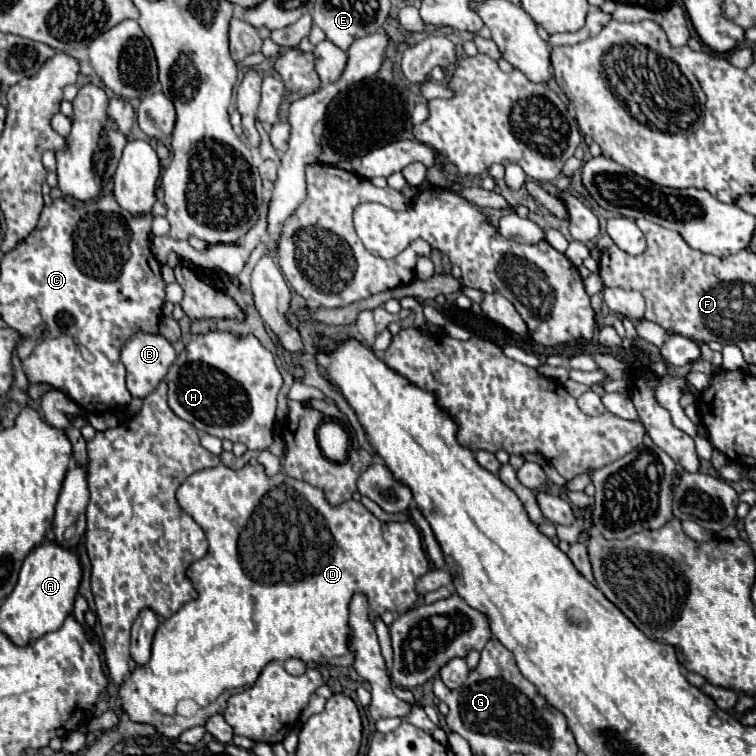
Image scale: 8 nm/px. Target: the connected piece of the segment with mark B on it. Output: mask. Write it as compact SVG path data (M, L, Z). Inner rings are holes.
M138 330L122 346L122 362L126 366L126 386L130 394L138 398L150 394L166 376L174 360L176 352L162 334Z

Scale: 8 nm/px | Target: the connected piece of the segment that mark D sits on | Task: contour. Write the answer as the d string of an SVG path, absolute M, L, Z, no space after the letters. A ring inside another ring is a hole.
M224 464L216 466L216 468L206 468L206 470L200 470L192 476L188 476L178 492L176 492L176 498L178 498L178 504L182 510L186 510L194 520L196 524L204 530L206 538L208 538L208 554L194 562L190 568L188 568L188 576L194 584L194 588L198 590L198 598L196 600L190 600L186 602L176 614L172 614L168 620L162 620L158 630L156 630L156 636L154 636L154 656L150 656L148 664L144 666L136 666L134 672L128 676L128 680L118 688L118 698L122 702L122 708L124 712L132 718L132 721L138 723L148 723L150 726L156 728L158 734L166 736L166 738L172 738L172 740L178 740L178 736L192 728L192 726L204 726L204 722L212 716L212 714L220 714L224 710L224 702L226 702L226 696L218 698L222 692L228 692L231 694L232 690L244 690L244 688L250 688L258 674L262 672L262 668L272 662L272 660L278 660L278 662L284 662L288 658L298 658L306 664L332 664L332 666L348 666L348 662L354 662L354 656L352 656L352 648L348 648L348 636L350 636L350 624L348 624L348 616L350 616L350 602L352 602L352 596L354 594L364 594L368 598L368 618L374 622L376 618L380 618L386 610L390 612L406 612L414 606L414 602L418 600L418 592L416 592L416 580L420 576L424 576L428 572L428 558L424 556L424 550L422 550L422 536L420 532L414 528L414 524L410 520L406 522L382 522L378 520L372 512L368 512L362 502L356 502L356 500L346 500L344 504L338 504L338 506L332 506L328 504L328 500L324 500L324 492L316 486L310 486L308 482L302 482L302 480L296 480L296 478L290 478L282 472L278 472L276 476L268 476L264 472L264 468L258 464L258 466L244 466L242 470L232 470ZM182 698L192 698L196 700L198 704L206 706L202 708L196 716L190 716L190 718L184 718L184 716L174 716L174 710L176 710L176 704L182 700Z

